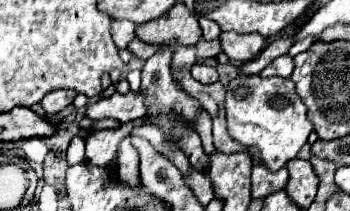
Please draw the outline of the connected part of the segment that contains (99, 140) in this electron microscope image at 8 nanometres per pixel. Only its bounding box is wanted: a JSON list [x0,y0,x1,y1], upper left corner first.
[86,119,146,165]

